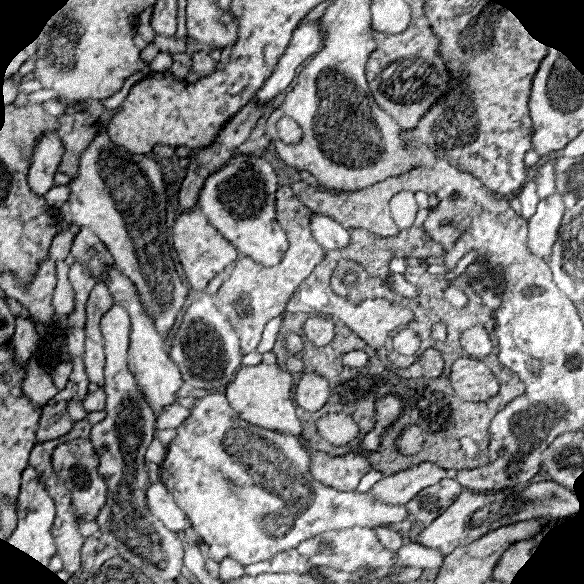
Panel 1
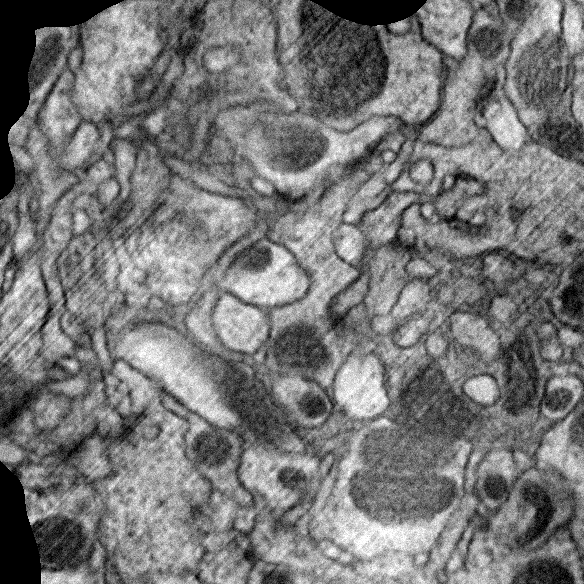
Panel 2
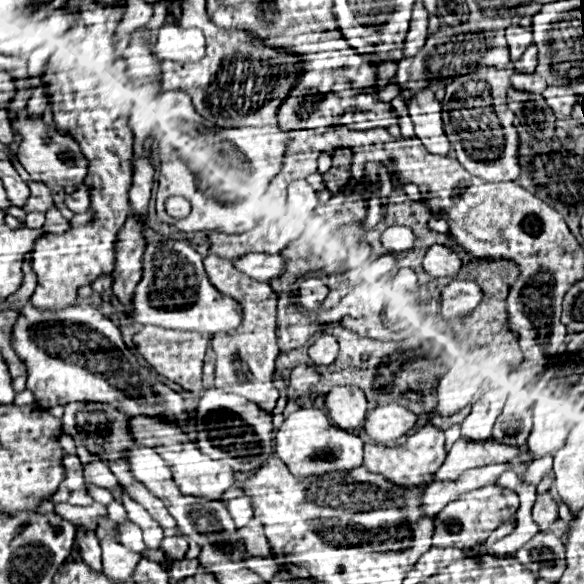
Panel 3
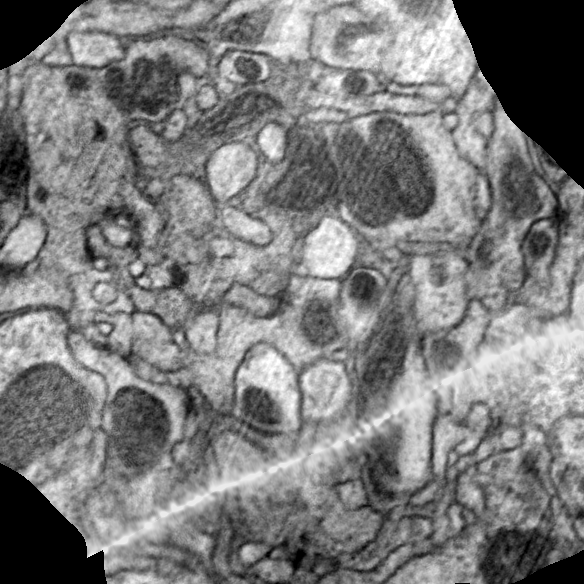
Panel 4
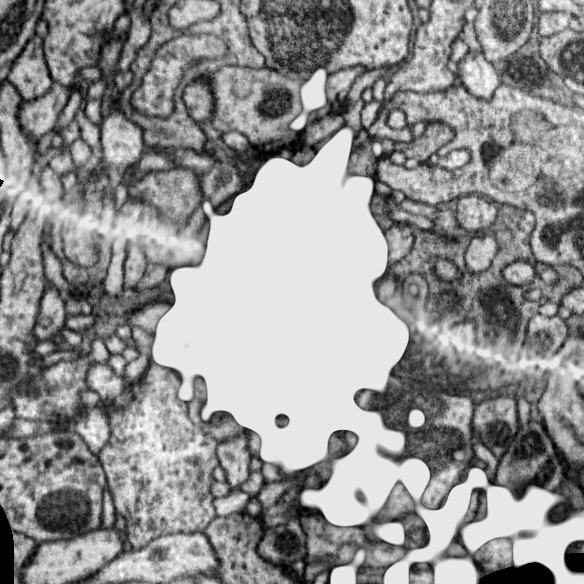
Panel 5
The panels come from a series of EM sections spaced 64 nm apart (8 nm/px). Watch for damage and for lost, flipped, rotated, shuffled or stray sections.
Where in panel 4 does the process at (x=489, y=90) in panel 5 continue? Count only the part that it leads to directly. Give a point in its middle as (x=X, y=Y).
(x=23, y=243)

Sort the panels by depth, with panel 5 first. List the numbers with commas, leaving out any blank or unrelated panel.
5, 2, 4, 1, 3

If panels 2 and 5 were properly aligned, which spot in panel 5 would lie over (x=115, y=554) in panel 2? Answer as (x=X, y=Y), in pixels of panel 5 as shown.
(x=126, y=523)

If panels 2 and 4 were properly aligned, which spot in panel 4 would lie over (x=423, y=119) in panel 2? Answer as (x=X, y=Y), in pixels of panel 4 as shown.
(x=57, y=314)

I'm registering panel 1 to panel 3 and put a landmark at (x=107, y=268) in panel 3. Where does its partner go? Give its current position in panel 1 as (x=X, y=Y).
(x=194, y=138)

